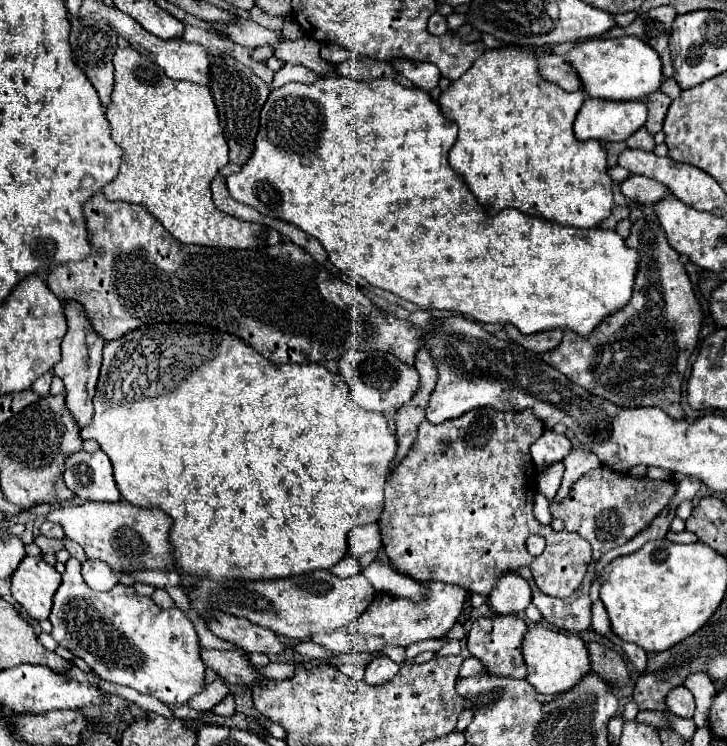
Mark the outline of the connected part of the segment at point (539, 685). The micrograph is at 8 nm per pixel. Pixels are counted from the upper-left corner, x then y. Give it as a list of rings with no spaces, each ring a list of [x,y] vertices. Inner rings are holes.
[[[534,624],[534,626],[528,628],[528,632],[522,640],[522,654],[524,654],[524,660],[526,660],[526,668],[528,668],[526,680],[536,688],[536,692],[546,694],[546,696],[566,692],[584,674],[590,672],[588,650],[586,650],[586,644],[580,636],[548,630],[540,624]]]

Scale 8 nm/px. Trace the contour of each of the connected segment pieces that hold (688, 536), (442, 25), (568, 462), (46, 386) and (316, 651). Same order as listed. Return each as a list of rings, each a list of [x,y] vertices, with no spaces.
[[[684,530],[684,532],[680,532],[680,534],[674,534],[674,532],[668,532],[666,534],[666,538],[670,540],[670,542],[676,542],[676,544],[688,544],[688,542],[698,542],[698,538],[692,534],[692,532],[688,532],[688,530]]]
[[[432,14],[432,16],[428,18],[428,32],[434,34],[434,36],[446,34],[446,32],[448,32],[448,28],[446,28],[446,18],[440,16],[440,14]]]
[[[572,450],[562,462],[564,462],[566,470],[564,470],[564,478],[562,478],[560,488],[554,498],[556,502],[562,501],[568,495],[570,486],[572,486],[580,476],[584,476],[586,472],[590,472],[590,470],[594,470],[594,468],[600,466],[598,456],[594,456],[594,454],[588,452],[588,450]]]
[[[46,372],[46,374],[42,374],[34,384],[32,384],[32,392],[36,392],[36,394],[40,394],[40,396],[46,396],[48,394],[48,390],[50,390],[50,380],[52,380],[52,372]]]
[[[310,640],[298,642],[298,644],[294,646],[294,652],[296,652],[296,654],[300,654],[300,656],[306,656],[308,660],[312,660],[312,658],[322,658],[322,656],[330,656],[324,648],[316,646],[316,644],[314,644],[314,642],[310,642]]]

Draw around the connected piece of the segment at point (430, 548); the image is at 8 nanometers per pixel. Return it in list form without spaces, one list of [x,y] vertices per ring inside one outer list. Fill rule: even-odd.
[[[478,408],[478,410],[472,410],[468,414],[462,414],[460,418],[454,418],[454,420],[446,420],[442,424],[420,424],[418,428],[418,436],[410,448],[410,452],[406,454],[406,458],[402,462],[398,462],[398,466],[390,472],[390,476],[386,478],[386,486],[384,486],[384,512],[378,520],[378,526],[380,526],[380,536],[382,536],[382,544],[384,544],[384,550],[388,554],[388,558],[392,560],[392,564],[396,566],[398,572],[402,574],[408,574],[410,578],[418,580],[418,582],[444,582],[444,584],[456,584],[468,592],[476,592],[476,594],[482,594],[482,596],[488,596],[492,586],[494,586],[494,580],[506,572],[506,570],[518,570],[520,566],[530,566],[532,572],[534,572],[534,580],[536,580],[536,586],[548,594],[548,596],[556,596],[556,598],[568,598],[574,594],[574,590],[582,584],[582,578],[586,574],[586,568],[592,560],[592,548],[590,544],[586,544],[586,540],[582,540],[578,534],[570,534],[570,532],[556,532],[552,530],[552,526],[544,526],[544,524],[538,524],[538,520],[534,520],[534,512],[532,512],[532,498],[536,494],[536,470],[534,470],[534,462],[530,458],[530,444],[536,442],[540,436],[544,434],[544,426],[540,420],[536,420],[532,416],[530,410],[524,410],[524,412],[518,412],[518,414],[512,414],[512,412],[496,412],[496,410],[490,410],[490,408]],[[442,440],[448,440],[450,444],[446,448],[442,448]],[[530,534],[536,534],[536,536],[544,536],[546,538],[546,550],[544,554],[540,554],[540,558],[534,558],[528,554],[526,550],[526,538]]]

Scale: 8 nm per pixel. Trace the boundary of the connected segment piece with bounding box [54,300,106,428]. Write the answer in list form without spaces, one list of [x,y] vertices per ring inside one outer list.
[[[64,300],[64,310],[68,320],[68,334],[64,336],[62,360],[54,366],[54,374],[62,378],[66,386],[66,406],[72,412],[78,428],[84,428],[94,416],[92,398],[98,382],[100,364],[102,364],[102,348],[106,342],[102,340],[102,336],[98,336],[98,332],[92,330],[90,318],[86,318],[86,310],[82,308],[82,304],[78,304],[76,300]]]

